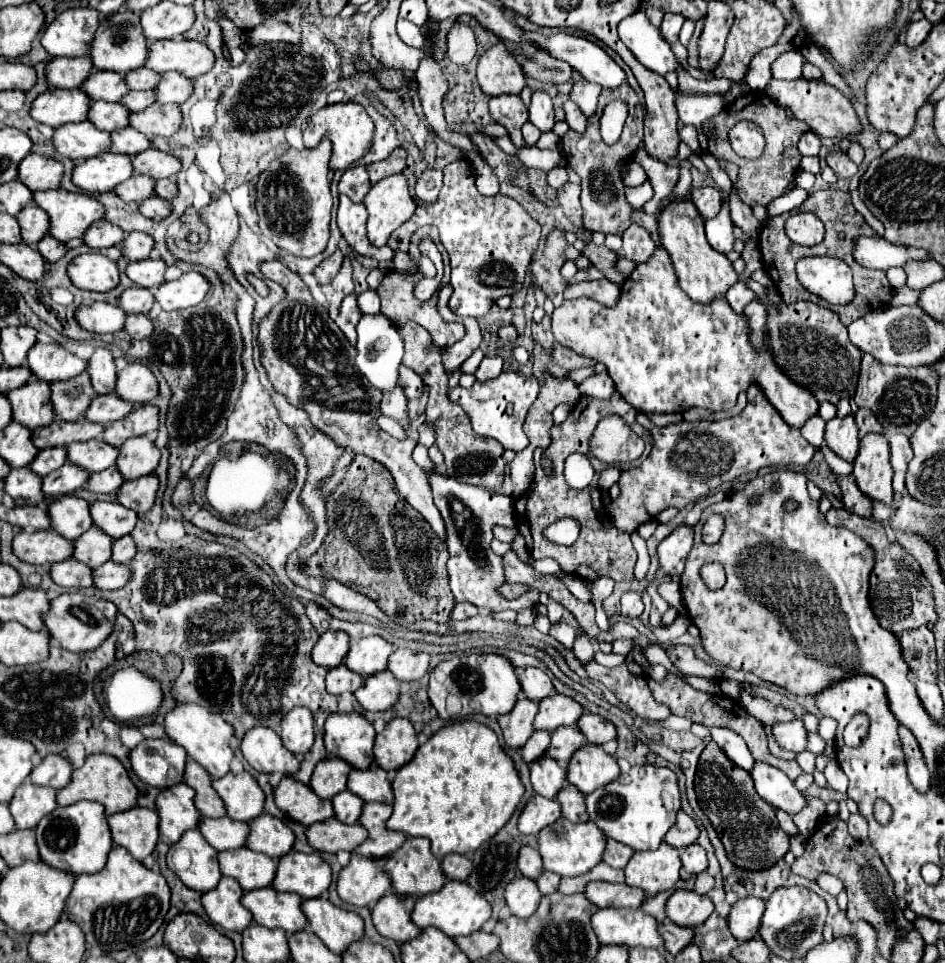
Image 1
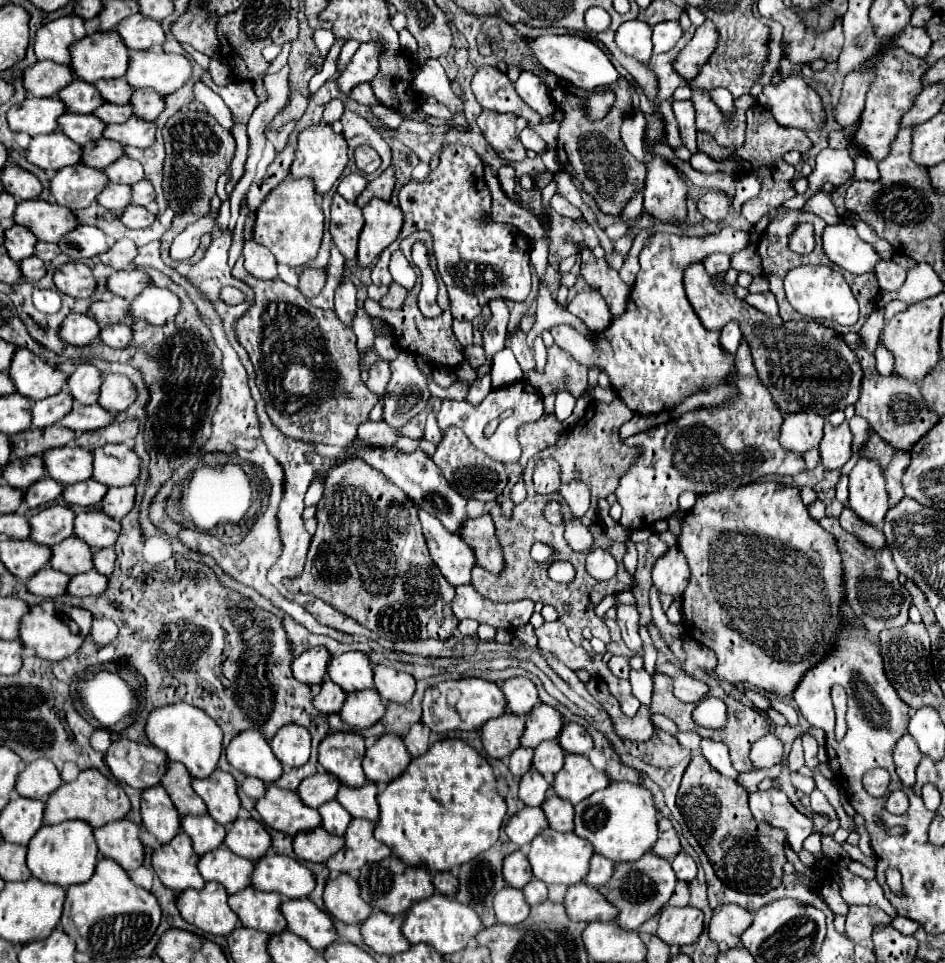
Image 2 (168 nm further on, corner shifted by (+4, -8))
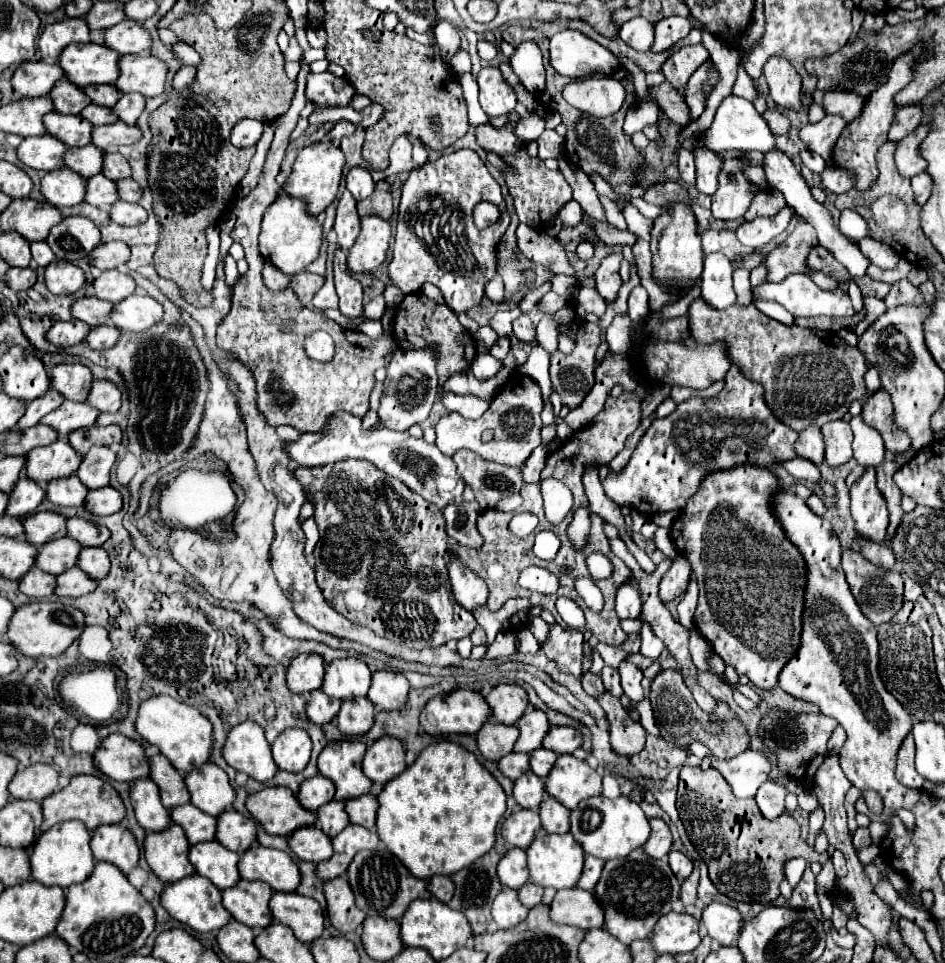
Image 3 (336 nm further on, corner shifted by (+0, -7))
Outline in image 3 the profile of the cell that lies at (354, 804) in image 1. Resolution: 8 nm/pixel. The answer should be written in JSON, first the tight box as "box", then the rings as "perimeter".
{"box":[316,800,350,838],"perimeter":[[[330,800],[328,804],[320,806],[316,810],[316,816],[318,816],[318,826],[330,838],[340,834],[350,824],[348,814],[344,812],[344,802],[338,802],[338,800]]]}

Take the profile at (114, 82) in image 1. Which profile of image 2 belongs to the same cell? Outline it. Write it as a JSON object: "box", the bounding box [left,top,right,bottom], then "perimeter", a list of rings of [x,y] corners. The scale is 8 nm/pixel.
{"box":[58,79,104,113],"perimeter":[[[82,79],[72,81],[72,85],[64,87],[58,97],[64,101],[64,105],[68,105],[68,111],[72,113],[94,113],[100,105],[104,105],[104,99],[96,87]]]}

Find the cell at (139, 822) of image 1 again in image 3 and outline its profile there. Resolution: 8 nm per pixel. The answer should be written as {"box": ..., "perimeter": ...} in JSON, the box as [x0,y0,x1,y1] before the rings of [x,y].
{"box":[90,824,138,874],"perimeter":[[[124,824],[98,826],[92,832],[90,846],[96,860],[114,864],[122,874],[128,874],[138,864],[138,844]]]}

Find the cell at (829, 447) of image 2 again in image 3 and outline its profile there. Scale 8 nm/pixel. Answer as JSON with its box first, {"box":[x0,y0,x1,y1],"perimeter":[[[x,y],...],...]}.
{"box":[822,420,852,466],"perimeter":[[[844,420],[828,422],[822,428],[826,444],[826,464],[840,466],[852,458],[852,428]]]}

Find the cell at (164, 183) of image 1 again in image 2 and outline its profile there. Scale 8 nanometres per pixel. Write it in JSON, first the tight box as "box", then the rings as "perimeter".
{"box":[132,181,156,205],"perimeter":[[[140,181],[136,185],[132,185],[132,201],[136,205],[148,205],[156,199],[156,193],[154,193],[154,187],[150,185],[150,181]]]}

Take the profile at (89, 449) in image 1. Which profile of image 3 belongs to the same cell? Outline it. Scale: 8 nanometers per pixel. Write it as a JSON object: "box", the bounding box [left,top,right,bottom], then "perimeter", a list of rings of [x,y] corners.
{"box":[24,438,80,486],"perimeter":[[[58,438],[50,446],[34,448],[32,452],[28,452],[24,472],[30,480],[44,486],[48,480],[72,476],[80,460],[80,454],[68,444],[68,440]]]}

